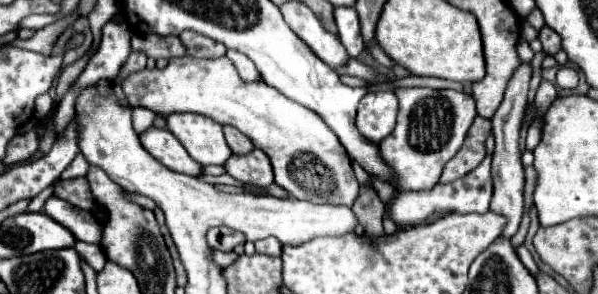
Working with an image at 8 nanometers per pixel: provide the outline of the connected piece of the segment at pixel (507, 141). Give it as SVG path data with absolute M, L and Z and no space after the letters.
M521 63L517 67L517 71L513 73L513 79L507 85L505 91L505 99L501 103L501 107L497 109L497 113L493 115L493 135L495 135L495 153L493 153L493 201L491 201L491 211L497 211L499 215L505 215L507 223L505 223L505 231L501 231L501 239L511 239L521 223L523 217L523 187L525 187L525 173L523 173L523 165L521 165L521 157L519 157L519 129L521 129L521 117L527 105L527 91L529 91L529 81L531 81L531 63Z

